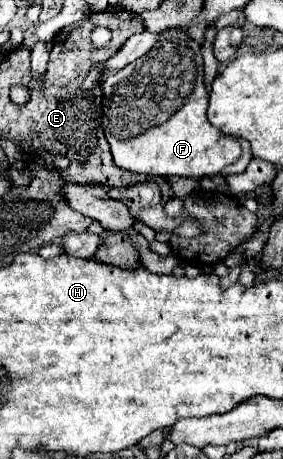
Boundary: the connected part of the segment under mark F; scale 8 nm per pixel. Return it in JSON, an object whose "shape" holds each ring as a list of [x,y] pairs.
{"shape":[[[164,30],[160,38],[152,46],[152,50],[128,64],[126,68],[118,70],[116,74],[108,74],[102,80],[102,128],[104,136],[110,144],[114,162],[130,172],[148,174],[148,176],[188,176],[188,178],[202,178],[202,176],[226,176],[226,174],[240,174],[252,160],[250,144],[244,138],[228,136],[214,128],[208,122],[206,108],[208,108],[208,92],[204,88],[204,66],[200,46],[180,30]]]}

